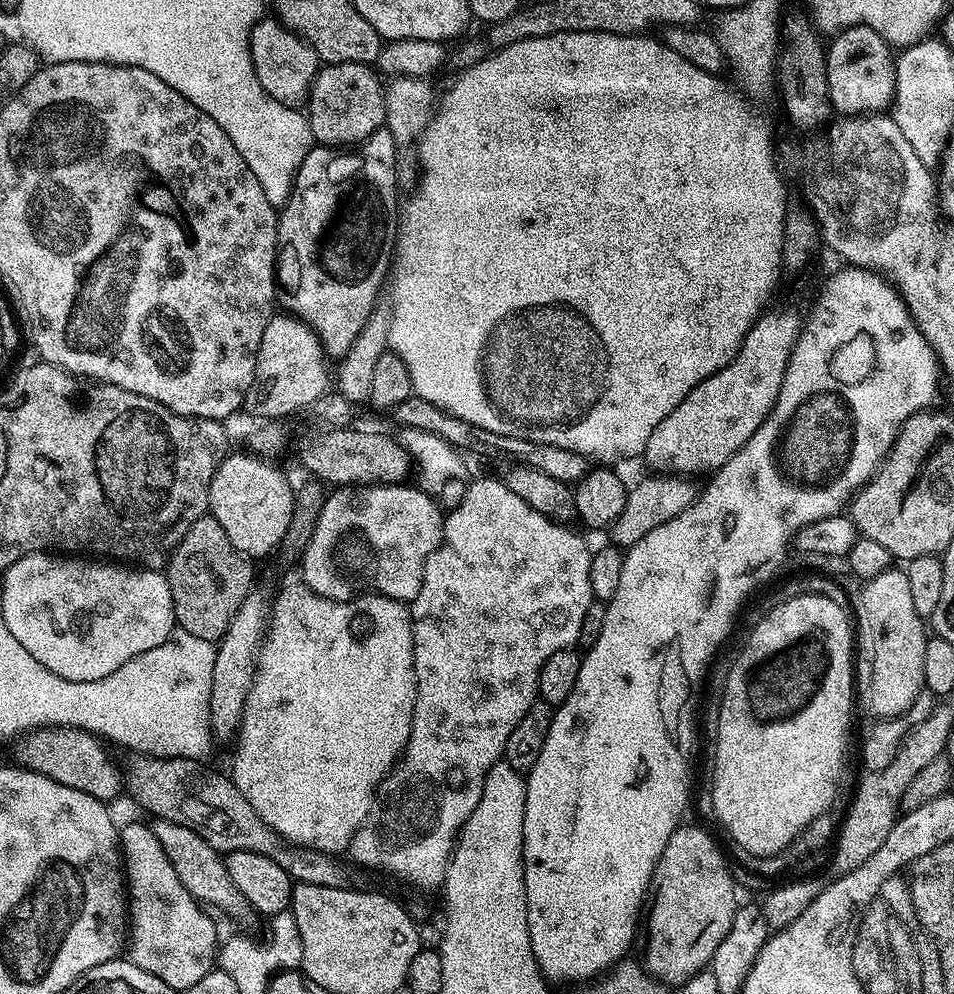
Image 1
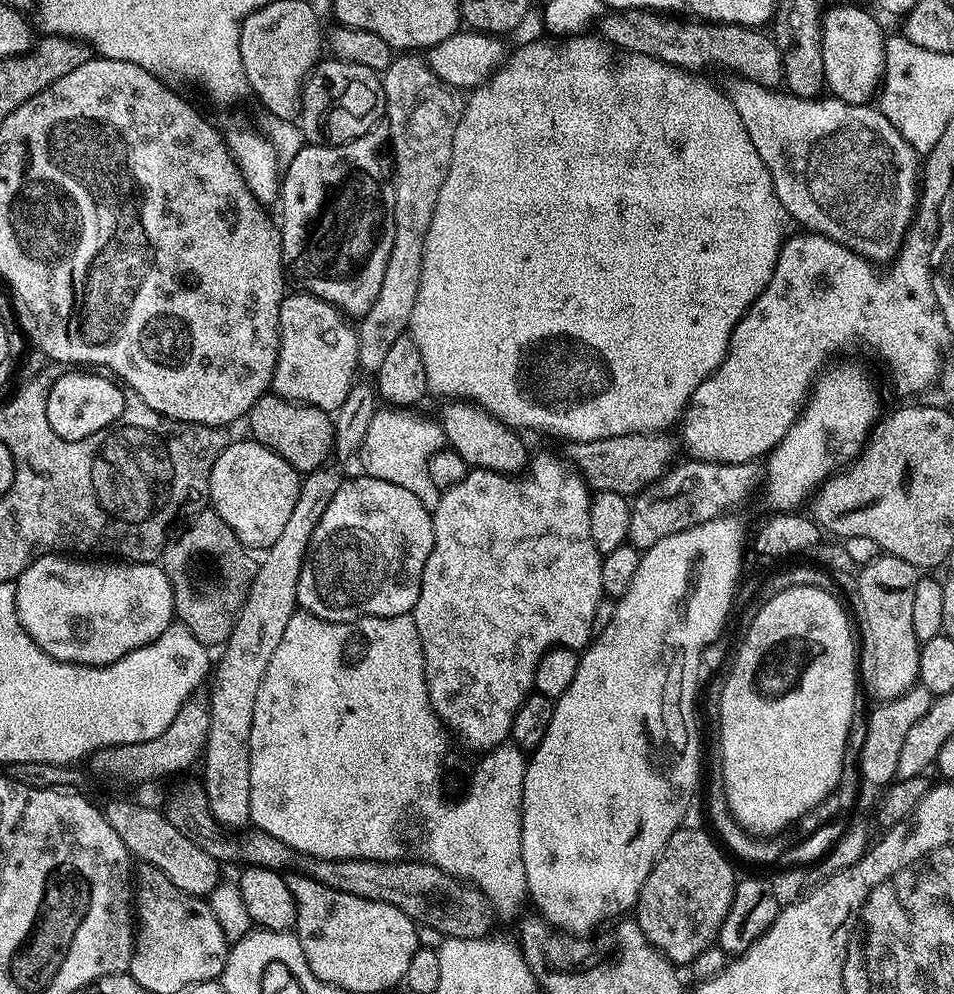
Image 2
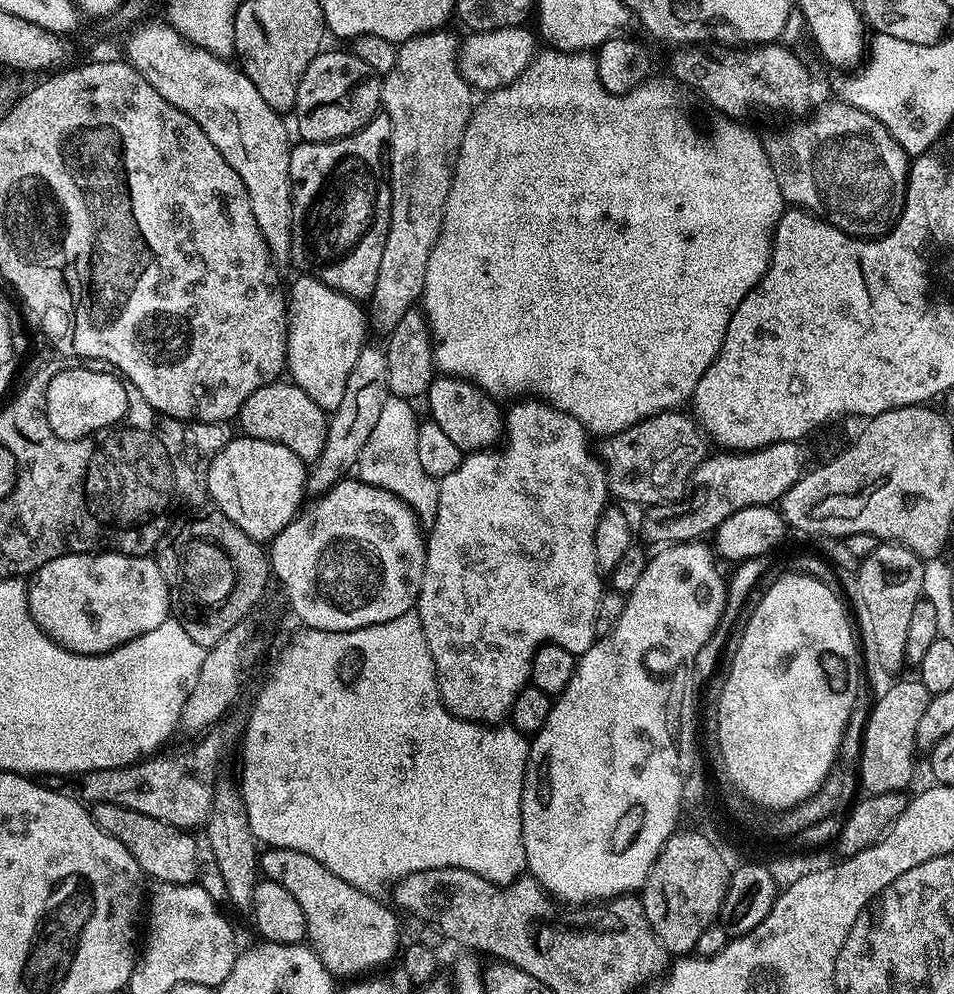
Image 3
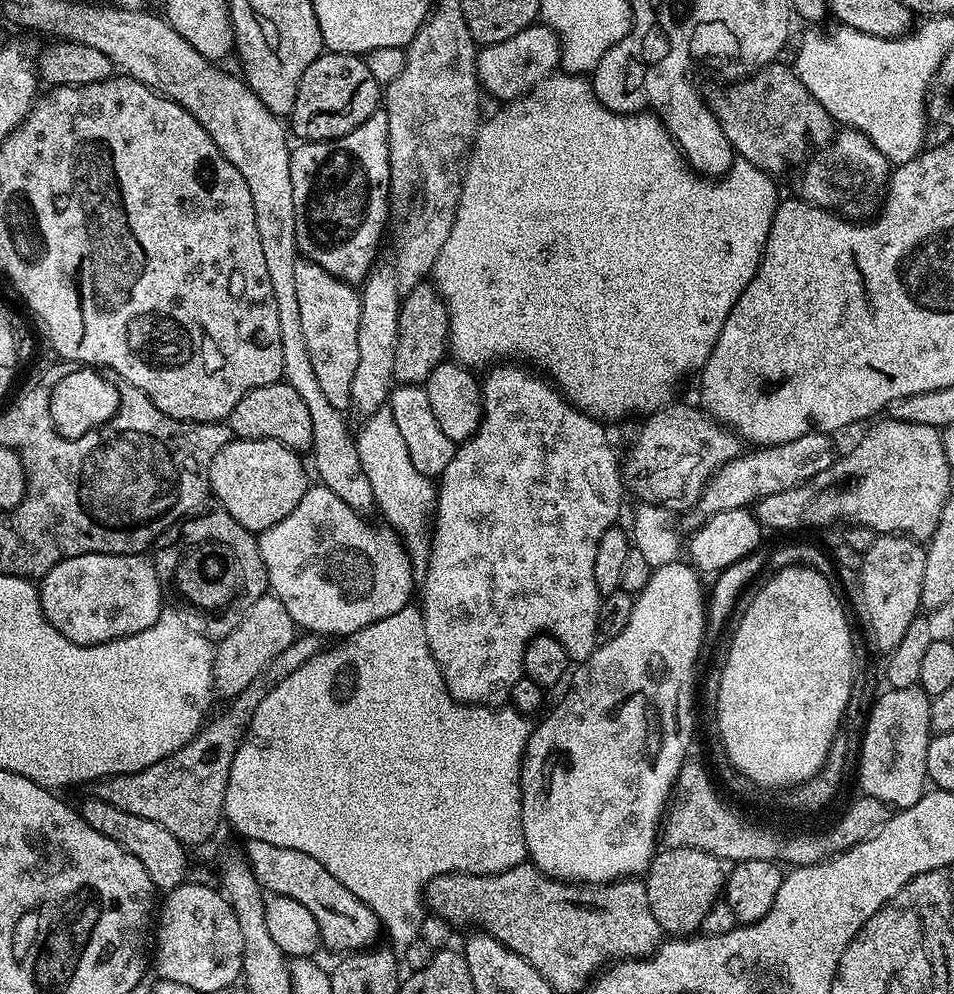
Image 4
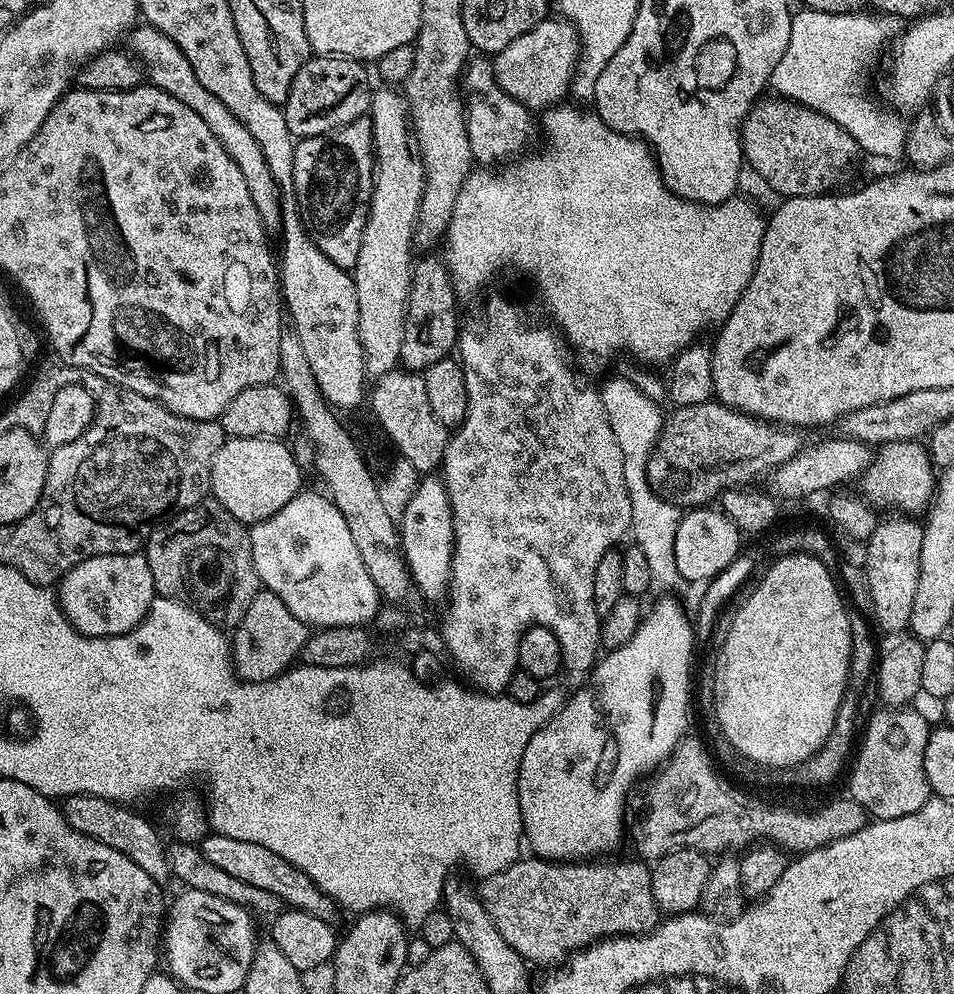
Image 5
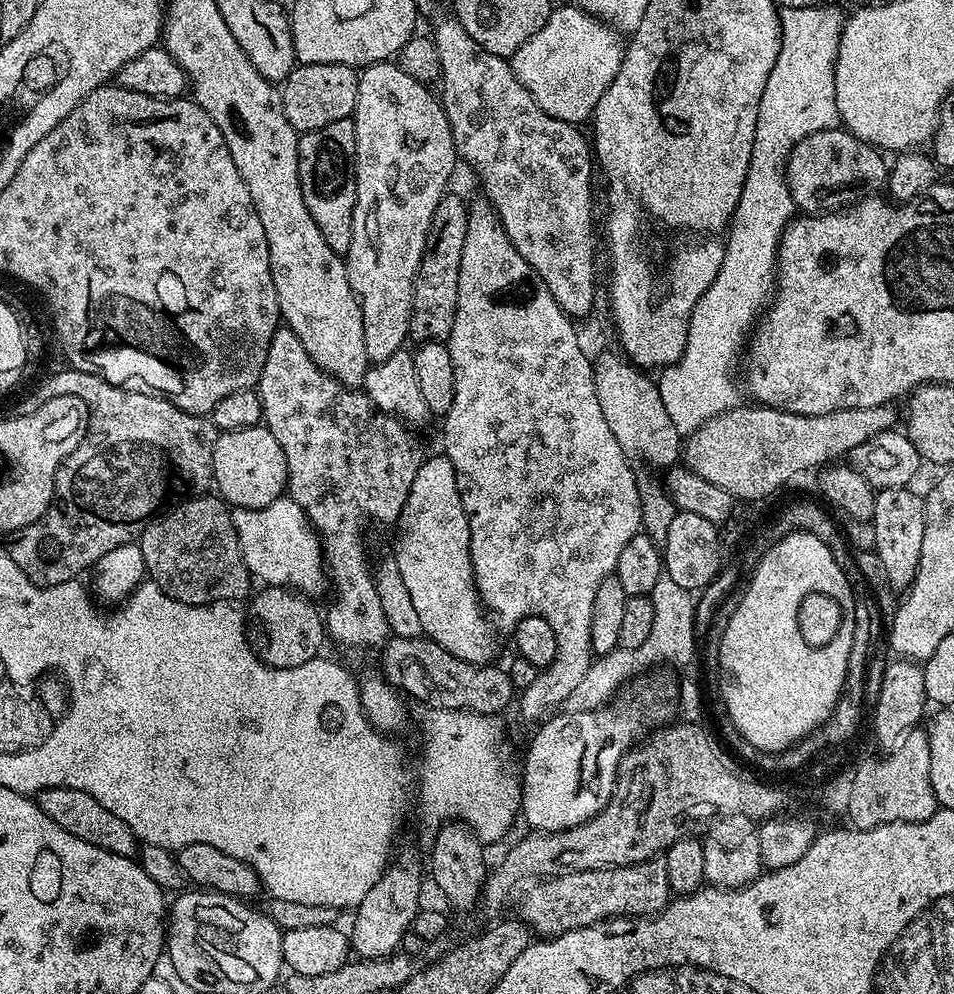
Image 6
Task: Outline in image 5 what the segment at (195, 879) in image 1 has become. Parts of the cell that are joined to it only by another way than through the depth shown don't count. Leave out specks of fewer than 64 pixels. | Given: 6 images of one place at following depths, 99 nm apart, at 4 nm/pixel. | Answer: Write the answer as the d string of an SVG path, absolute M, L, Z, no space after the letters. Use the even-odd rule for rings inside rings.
M70 796L63 801L62 811L64 817L82 834L126 854L150 878L158 882L164 882L164 879L170 876L169 867L169 849L166 847L166 841L156 833L156 828L144 816L139 816L136 812L131 812L131 807L115 800L98 798L97 796Z

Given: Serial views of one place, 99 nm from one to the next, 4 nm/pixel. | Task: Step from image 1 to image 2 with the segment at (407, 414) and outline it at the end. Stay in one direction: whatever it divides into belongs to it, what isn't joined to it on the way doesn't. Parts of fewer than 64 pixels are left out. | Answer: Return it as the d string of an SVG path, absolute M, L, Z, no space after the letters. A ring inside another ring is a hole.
M645 434L606 438L594 442L578 440L567 445L567 463L575 469L593 493L613 492L632 498L643 488L650 487L659 476L663 476L673 463L672 448L666 437L664 434Z

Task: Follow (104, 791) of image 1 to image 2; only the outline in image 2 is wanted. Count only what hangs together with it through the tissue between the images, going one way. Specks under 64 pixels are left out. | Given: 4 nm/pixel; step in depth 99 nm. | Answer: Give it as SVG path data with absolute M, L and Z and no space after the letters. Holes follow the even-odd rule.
M191 698L178 711L169 728L156 738L141 744L110 745L109 748L97 749L90 756L92 772L98 779L109 780L112 784L148 784L151 780L172 776L201 759L209 730L207 703L203 699Z

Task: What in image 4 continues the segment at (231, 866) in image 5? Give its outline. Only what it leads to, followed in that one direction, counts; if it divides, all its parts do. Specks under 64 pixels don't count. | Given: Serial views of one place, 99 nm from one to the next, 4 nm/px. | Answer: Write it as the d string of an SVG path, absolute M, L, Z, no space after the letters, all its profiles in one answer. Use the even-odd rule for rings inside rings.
M248 840L246 846L248 846L248 852L246 851L248 865L260 887L271 890L277 896L289 896L294 898L294 902L302 902L302 906L306 906L306 910L310 910L310 914L314 914L318 922L320 939L325 949L328 947L340 952L336 954L351 954L367 950L379 941L376 939L382 936L382 925L374 910L370 910L366 902L354 898L354 894L350 894L350 890L346 890L346 886L342 886L342 882L338 882L338 878L334 878L334 874L330 874L326 866L322 866L316 858L310 858L310 854L302 854L302 850L286 846L270 846L270 842L261 840Z

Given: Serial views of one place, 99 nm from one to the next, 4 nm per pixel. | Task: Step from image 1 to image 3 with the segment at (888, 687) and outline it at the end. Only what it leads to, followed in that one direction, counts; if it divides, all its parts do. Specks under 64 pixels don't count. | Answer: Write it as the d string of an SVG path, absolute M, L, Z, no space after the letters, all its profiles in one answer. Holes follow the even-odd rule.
M882 542L874 550L874 554L861 560L858 570L858 598L854 602L854 620L858 625L858 644L862 649L862 660L867 667L869 664L880 672L896 672L900 667L905 667L910 613L914 611L914 602L921 599L923 593L920 591L924 588L924 568L925 561L915 556L909 548L891 542Z

